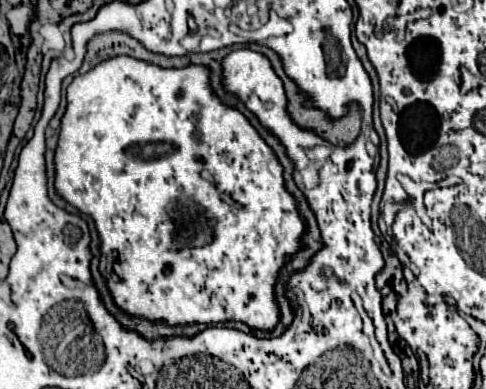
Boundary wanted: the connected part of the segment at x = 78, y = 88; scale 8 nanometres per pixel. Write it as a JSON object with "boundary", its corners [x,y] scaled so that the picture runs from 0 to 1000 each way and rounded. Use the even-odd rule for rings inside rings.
{"boundary":[[[226,152],[218,162],[202,162],[193,183],[156,198],[140,224],[140,275],[128,301],[128,337],[115,383],[115,491],[140,522],[156,527],[165,542],[181,548],[193,563],[210,620],[206,692],[222,717],[222,733],[230,738],[239,784],[251,789],[259,805],[309,825],[329,820],[346,835],[370,830],[444,835],[461,825],[498,825],[539,851],[560,851],[568,841],[572,789],[564,779],[564,728],[593,656],[613,645],[617,609],[626,599],[626,573],[613,558],[609,512],[584,481],[576,414],[494,285],[465,275],[449,249],[440,249],[428,219],[424,172],[391,167],[383,177],[333,177],[309,162],[292,162],[284,152]],[[226,656],[243,656],[243,676],[230,681],[230,692],[222,671]]]}

